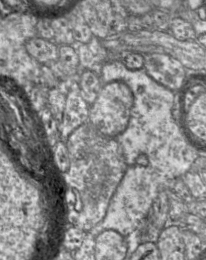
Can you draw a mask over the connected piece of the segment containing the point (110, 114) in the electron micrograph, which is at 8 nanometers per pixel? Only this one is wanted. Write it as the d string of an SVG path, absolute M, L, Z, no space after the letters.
M112 81L102 87L90 105L88 122L103 135L117 137L128 125L132 106L131 89L124 82Z

